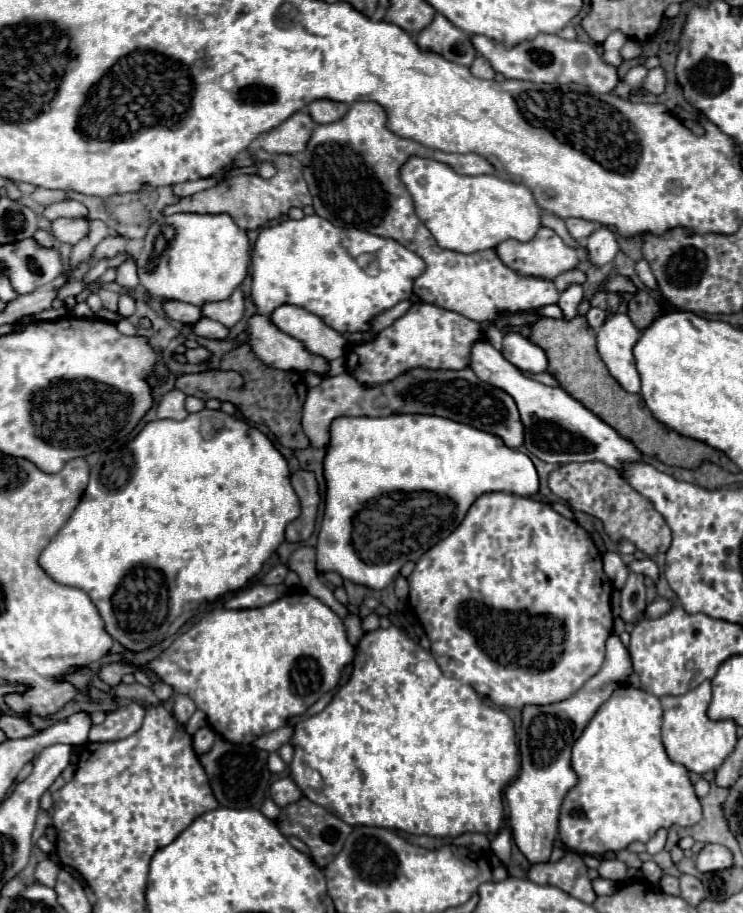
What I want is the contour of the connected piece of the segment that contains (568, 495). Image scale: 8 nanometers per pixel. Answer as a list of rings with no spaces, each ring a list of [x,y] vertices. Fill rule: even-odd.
[[[603,462],[563,464],[559,470],[549,474],[549,488],[555,496],[565,500],[573,510],[599,518],[603,522],[607,536],[615,544],[629,540],[647,556],[665,552],[671,544],[671,530],[665,524],[663,516],[651,506],[651,502],[645,496],[641,496],[621,478],[619,470]]]

